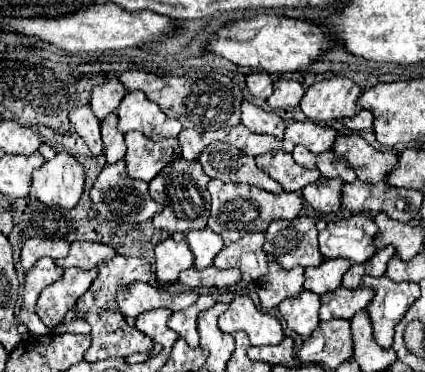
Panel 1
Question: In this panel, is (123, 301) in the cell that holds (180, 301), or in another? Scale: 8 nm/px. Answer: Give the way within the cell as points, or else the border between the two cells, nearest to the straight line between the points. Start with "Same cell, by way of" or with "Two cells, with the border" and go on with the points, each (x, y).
Same cell, by way of (131, 302)

